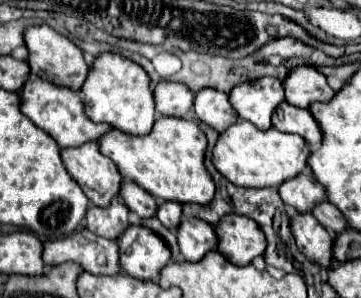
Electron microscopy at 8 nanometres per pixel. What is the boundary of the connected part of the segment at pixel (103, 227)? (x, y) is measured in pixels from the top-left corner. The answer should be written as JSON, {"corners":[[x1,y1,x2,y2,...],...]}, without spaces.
{"corners":[[113,200,111,206,107,208,89,206,85,222,91,232,103,238,111,238,111,240,117,240,131,226,129,208,125,208,121,200]]}

